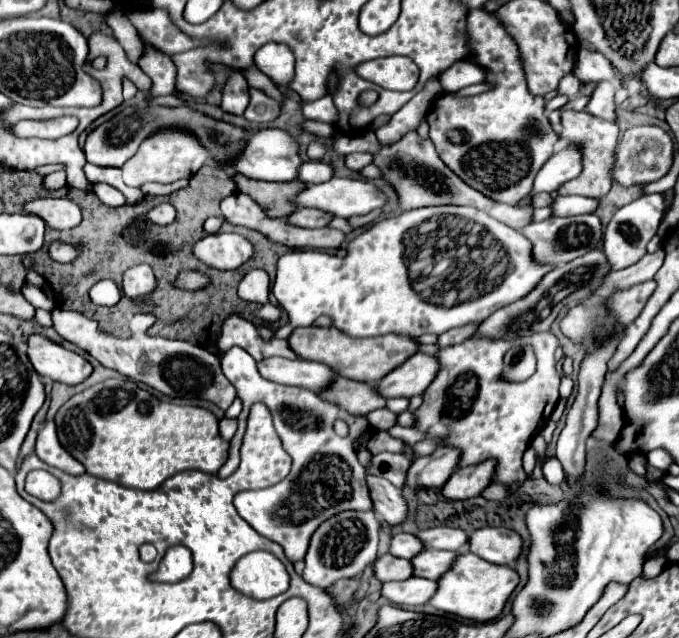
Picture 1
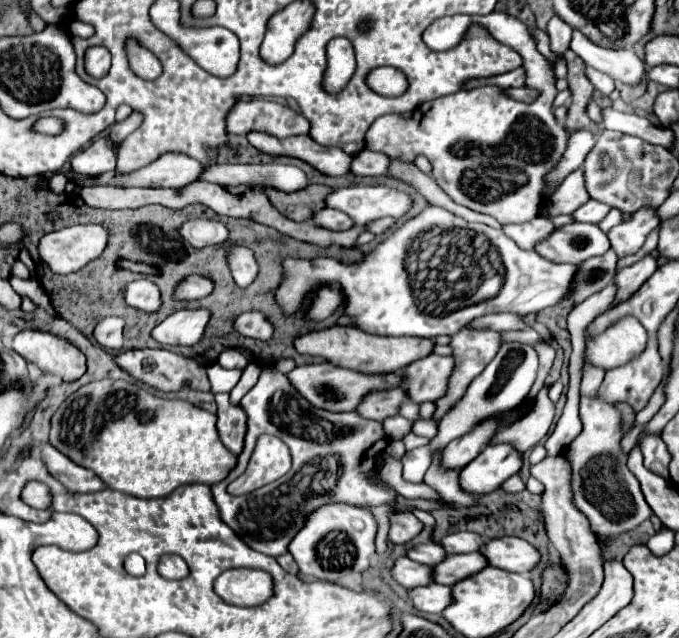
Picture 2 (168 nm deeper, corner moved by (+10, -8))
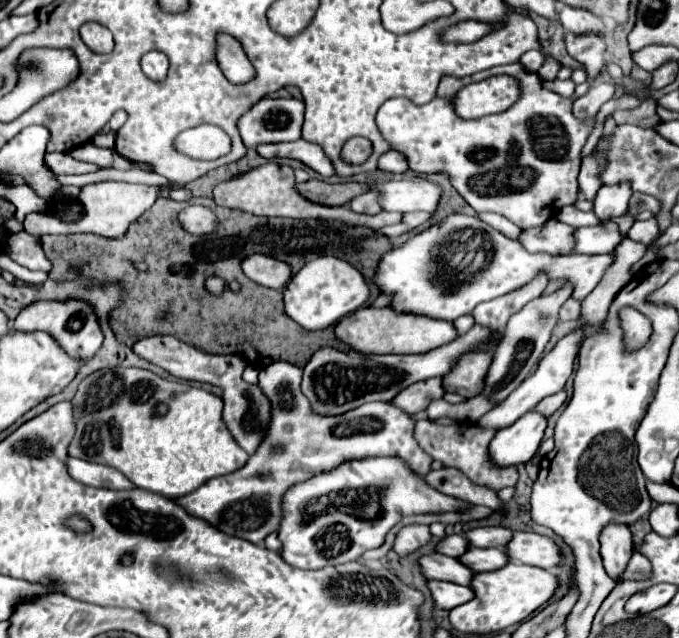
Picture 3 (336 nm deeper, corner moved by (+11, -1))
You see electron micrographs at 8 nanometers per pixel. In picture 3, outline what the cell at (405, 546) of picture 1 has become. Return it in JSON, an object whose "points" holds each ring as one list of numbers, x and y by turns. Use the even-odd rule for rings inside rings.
{"points":[[449,535,443,541,439,541,437,551,449,557,461,557,469,547,469,541,463,535]]}

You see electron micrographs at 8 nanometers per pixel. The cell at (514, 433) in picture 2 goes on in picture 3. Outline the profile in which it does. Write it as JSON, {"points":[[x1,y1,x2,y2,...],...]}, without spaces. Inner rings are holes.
{"points":[[563,389,563,391,559,391,559,393,551,395,551,397,545,397,545,399,537,405,537,411,545,413,545,417,551,417,551,415,565,403,565,399,567,399,567,391]]}

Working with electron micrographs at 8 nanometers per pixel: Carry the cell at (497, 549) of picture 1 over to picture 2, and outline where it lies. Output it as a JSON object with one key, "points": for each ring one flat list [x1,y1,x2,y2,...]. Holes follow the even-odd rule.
{"points":[[510,536,488,540,480,552,484,554,490,566,518,574,530,572,534,564,540,560,540,554,532,544,528,544,522,538]]}

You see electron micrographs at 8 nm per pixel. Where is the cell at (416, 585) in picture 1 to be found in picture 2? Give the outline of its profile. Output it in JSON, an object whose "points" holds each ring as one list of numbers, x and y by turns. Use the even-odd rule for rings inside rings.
{"points":[[434,582,428,586,412,588,408,598,418,612,426,612,426,614,440,614,444,610,444,606,448,606,452,602,450,588,434,584]]}

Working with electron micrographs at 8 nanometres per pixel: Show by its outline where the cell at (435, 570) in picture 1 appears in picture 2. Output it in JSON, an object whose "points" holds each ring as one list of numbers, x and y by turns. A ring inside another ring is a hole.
{"points":[[470,552,470,554,458,554,458,556,446,556,442,562,438,562,432,568,432,580,436,584,444,586,454,586,458,580,466,578,468,574,476,574,488,566,486,558,482,558,480,552]]}

